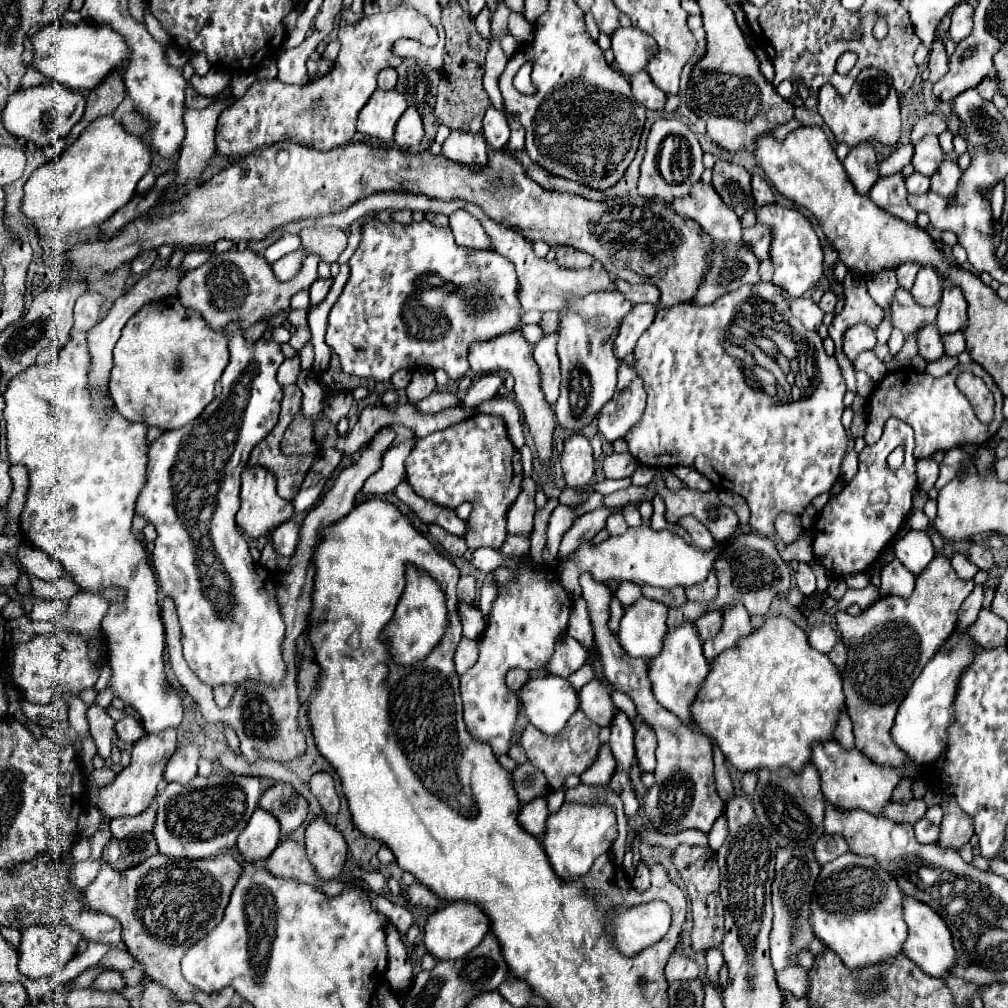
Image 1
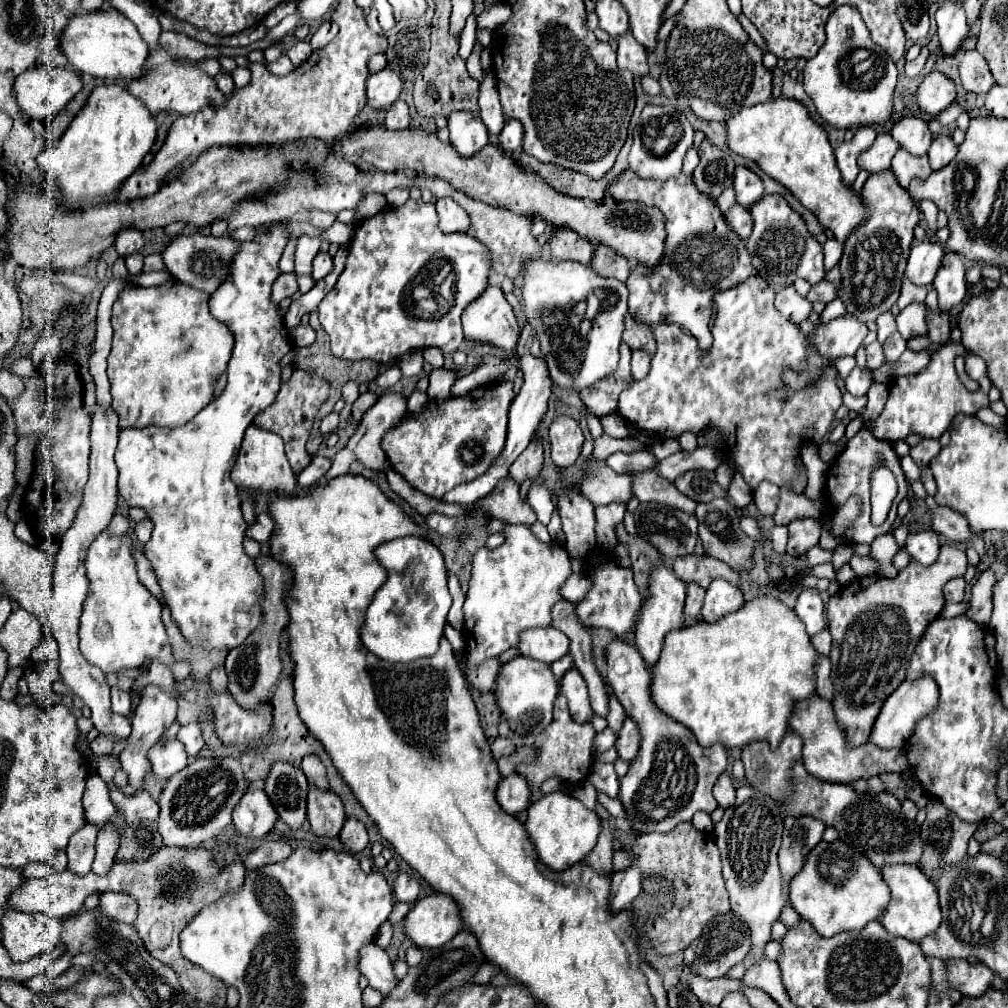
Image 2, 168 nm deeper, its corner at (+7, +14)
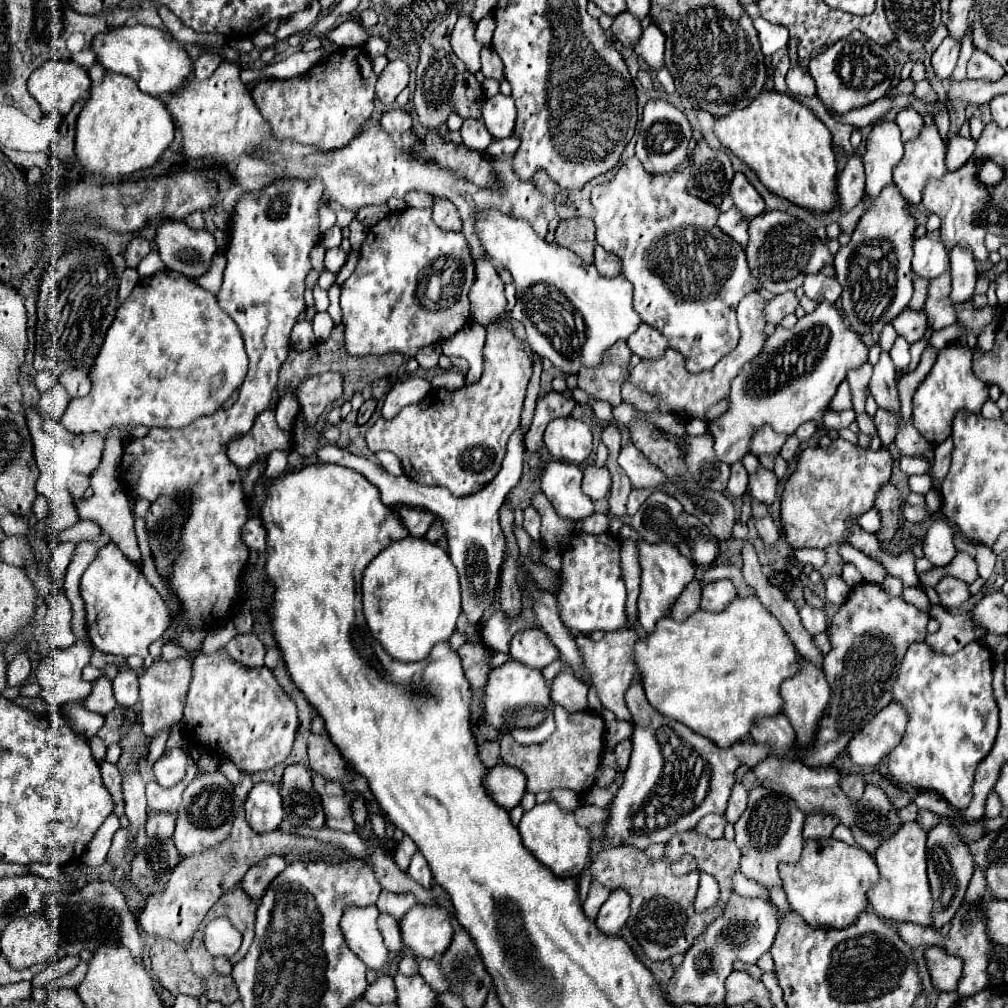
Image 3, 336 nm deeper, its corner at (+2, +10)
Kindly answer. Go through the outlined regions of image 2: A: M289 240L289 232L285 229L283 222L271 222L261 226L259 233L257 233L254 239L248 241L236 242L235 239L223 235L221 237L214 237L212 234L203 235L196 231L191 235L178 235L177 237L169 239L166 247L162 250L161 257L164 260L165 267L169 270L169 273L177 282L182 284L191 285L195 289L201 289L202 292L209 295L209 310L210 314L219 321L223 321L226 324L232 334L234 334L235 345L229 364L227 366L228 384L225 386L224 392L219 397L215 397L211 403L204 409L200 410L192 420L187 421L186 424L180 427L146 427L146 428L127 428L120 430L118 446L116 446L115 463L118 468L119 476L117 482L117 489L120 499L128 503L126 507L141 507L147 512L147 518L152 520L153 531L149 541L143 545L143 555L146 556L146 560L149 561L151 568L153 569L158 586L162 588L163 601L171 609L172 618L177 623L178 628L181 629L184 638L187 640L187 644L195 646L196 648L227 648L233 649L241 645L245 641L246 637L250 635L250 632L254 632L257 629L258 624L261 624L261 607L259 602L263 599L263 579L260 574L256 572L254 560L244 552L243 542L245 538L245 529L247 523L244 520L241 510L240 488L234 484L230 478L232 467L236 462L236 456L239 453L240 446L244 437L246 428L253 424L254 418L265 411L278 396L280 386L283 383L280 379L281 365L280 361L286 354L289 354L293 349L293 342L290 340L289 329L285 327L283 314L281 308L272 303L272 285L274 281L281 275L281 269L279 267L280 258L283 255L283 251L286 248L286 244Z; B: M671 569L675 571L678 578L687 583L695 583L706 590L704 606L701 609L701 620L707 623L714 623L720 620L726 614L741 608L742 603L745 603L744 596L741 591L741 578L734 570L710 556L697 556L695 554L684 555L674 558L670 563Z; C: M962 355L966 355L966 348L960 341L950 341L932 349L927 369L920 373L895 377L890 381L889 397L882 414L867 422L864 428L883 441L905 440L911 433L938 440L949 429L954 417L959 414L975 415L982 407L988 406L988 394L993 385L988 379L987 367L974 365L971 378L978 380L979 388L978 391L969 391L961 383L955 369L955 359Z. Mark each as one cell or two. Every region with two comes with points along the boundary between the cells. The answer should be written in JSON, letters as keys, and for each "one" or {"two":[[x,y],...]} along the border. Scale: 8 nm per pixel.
{"A":{"two":[[239,242],[229,262],[224,280],[209,295]]},"B":{"two":[[739,587],[733,586],[721,577],[717,577],[707,587],[707,590]]},"C":"one"}

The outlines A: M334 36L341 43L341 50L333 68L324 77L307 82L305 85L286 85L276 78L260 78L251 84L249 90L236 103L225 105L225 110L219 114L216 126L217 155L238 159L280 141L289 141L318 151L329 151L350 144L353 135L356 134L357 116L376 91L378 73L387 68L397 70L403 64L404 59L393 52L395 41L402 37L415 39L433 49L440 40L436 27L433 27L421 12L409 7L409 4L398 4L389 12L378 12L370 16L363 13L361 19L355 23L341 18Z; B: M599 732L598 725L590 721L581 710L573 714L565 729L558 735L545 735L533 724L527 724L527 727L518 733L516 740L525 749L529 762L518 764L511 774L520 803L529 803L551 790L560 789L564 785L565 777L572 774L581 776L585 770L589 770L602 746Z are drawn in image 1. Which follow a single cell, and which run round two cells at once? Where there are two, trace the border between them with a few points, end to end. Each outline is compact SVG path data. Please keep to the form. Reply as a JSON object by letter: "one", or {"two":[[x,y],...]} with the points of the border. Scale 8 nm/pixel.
{"A":"one","B":{"two":[[529,762],[542,772],[549,790]]}}

